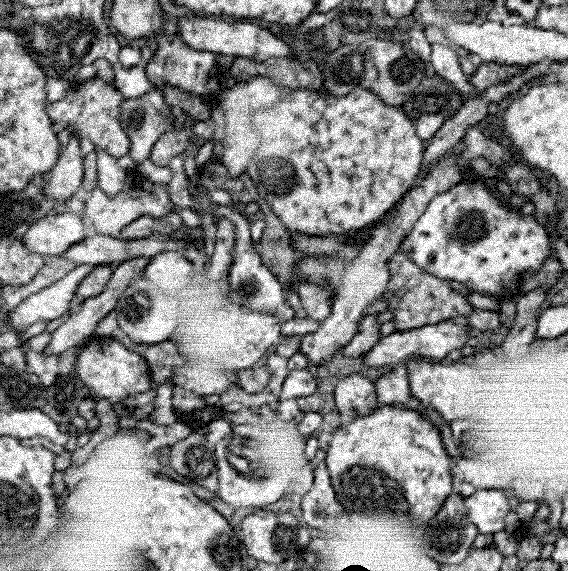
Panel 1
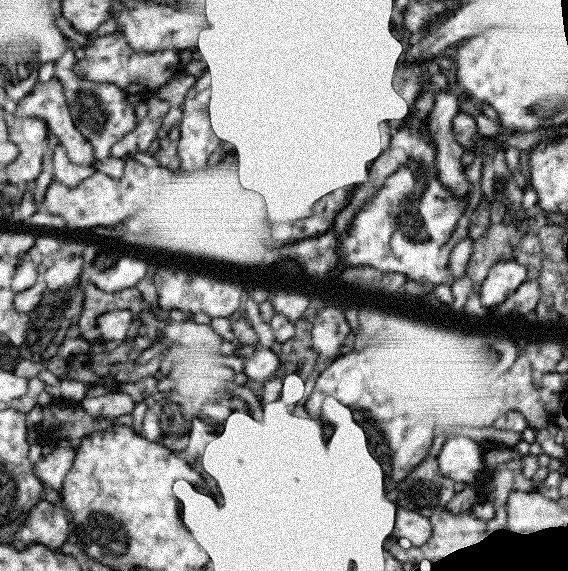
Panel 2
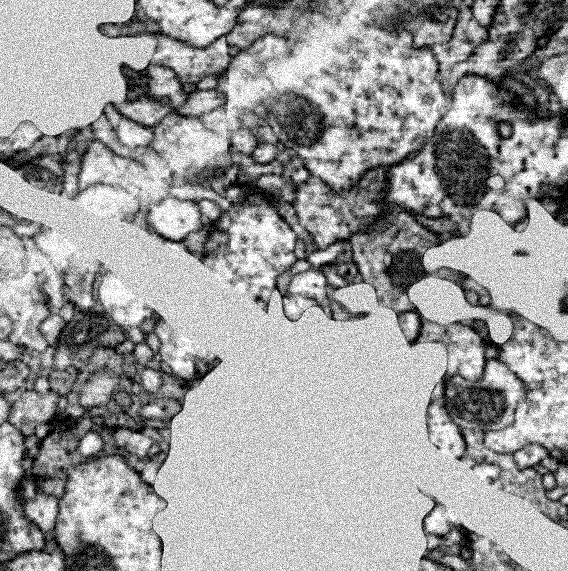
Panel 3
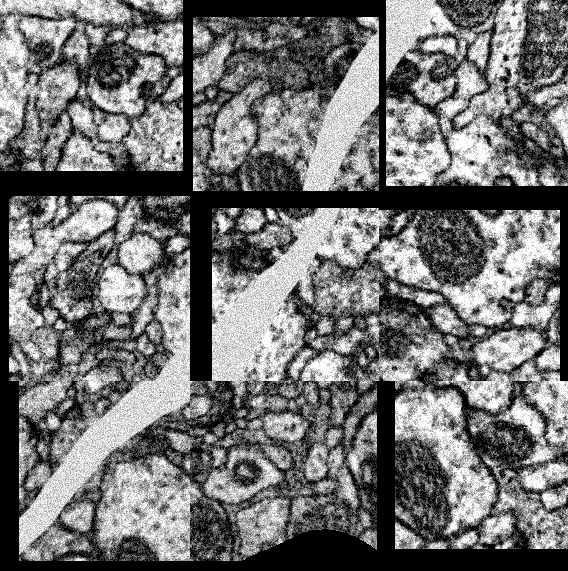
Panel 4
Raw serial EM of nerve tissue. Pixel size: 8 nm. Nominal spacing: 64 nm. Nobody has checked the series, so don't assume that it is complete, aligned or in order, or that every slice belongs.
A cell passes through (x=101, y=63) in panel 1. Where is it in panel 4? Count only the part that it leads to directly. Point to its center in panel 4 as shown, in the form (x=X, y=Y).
(x=120, y=81)

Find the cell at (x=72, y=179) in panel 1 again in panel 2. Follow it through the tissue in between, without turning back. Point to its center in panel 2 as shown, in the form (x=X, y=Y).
(x=30, y=134)

